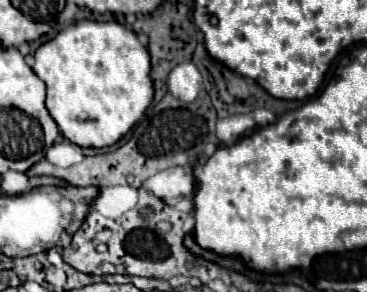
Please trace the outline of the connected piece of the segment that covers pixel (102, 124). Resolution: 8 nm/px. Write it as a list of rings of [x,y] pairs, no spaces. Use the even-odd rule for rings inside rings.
[[[75,22],[33,56],[33,72],[47,84],[47,110],[61,134],[77,146],[113,146],[141,120],[153,100],[151,56],[135,32],[119,22]]]

